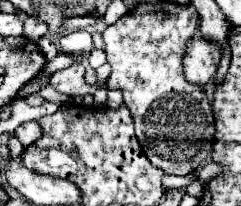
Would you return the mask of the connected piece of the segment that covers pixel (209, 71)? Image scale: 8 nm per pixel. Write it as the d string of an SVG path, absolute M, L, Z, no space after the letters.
M193 38L187 44L185 56L185 78L193 86L205 88L215 76L221 62L221 50L217 44L211 44L203 38Z

